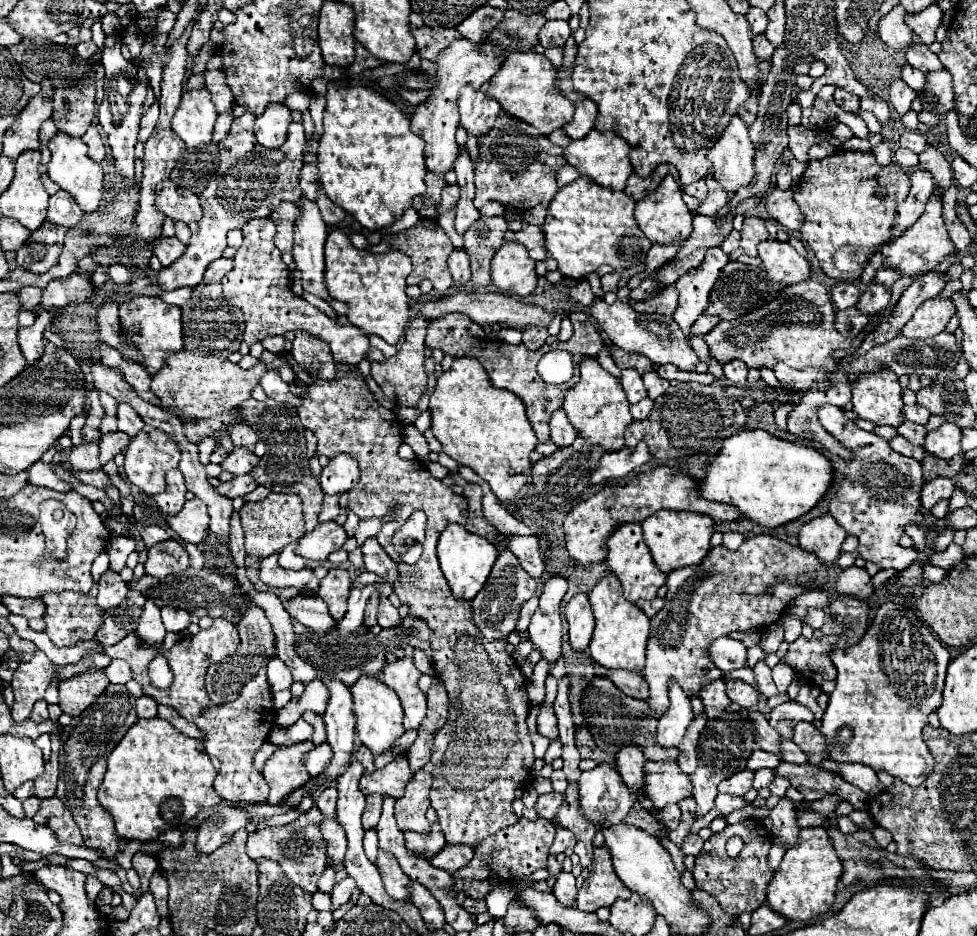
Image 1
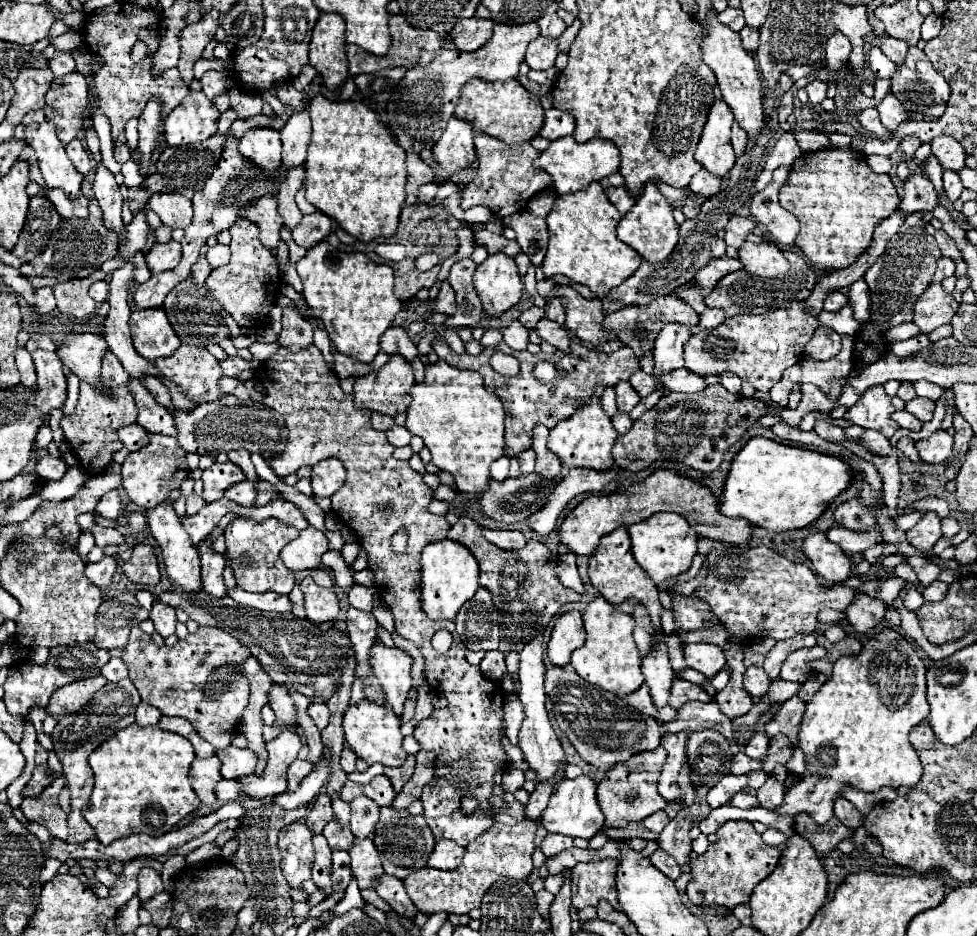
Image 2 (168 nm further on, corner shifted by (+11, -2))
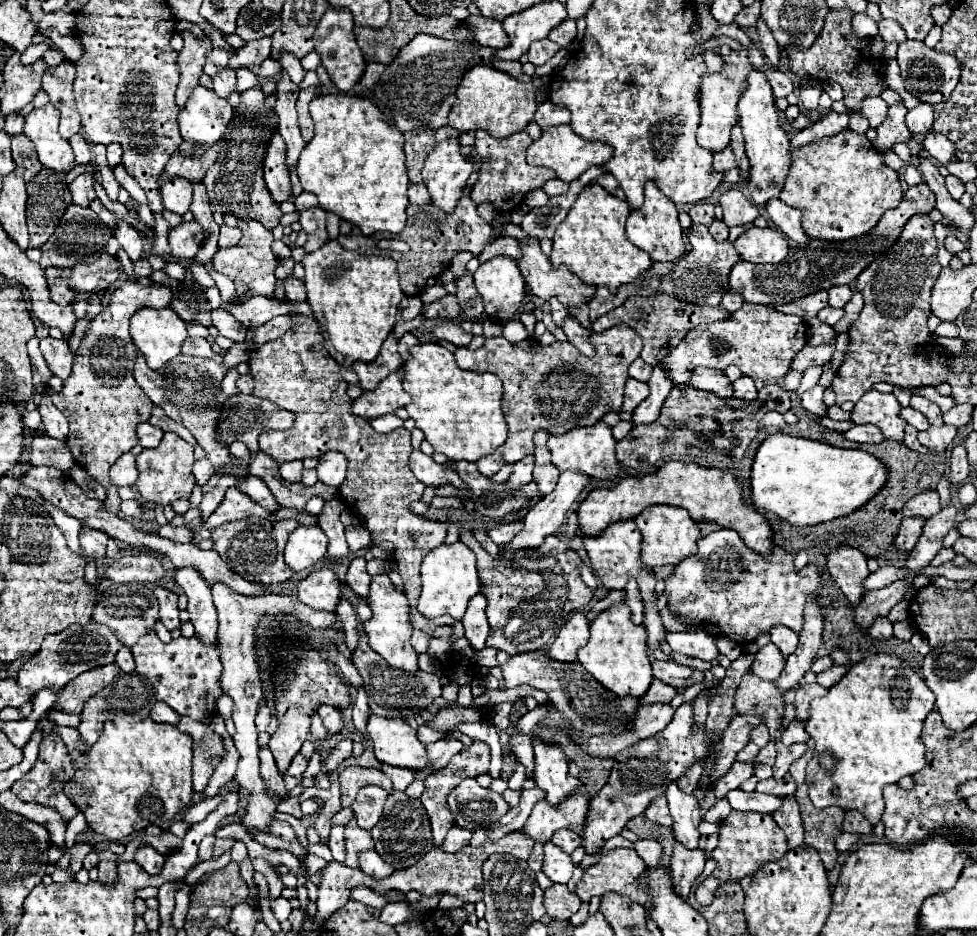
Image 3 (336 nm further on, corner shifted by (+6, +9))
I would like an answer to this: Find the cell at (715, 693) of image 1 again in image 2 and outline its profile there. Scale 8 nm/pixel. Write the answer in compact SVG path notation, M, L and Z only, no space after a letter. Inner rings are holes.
M673 678L673 688L671 688L671 696L669 696L669 704L673 708L681 708L685 702L691 700L699 700L699 702L709 702L711 696L697 684L687 682L683 678Z

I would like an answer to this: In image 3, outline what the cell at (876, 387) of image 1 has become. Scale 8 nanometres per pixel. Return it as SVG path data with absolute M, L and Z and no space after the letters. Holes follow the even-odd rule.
M868 391L854 407L852 421L854 423L872 423L880 427L886 439L902 441L906 421L900 417L900 403L892 393Z

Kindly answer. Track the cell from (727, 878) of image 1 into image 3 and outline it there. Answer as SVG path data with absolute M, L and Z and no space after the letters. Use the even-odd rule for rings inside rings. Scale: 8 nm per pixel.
M732 811L726 821L720 823L718 831L718 847L708 855L710 859L716 861L716 869L710 877L706 877L698 887L696 887L696 901L700 905L710 905L714 899L716 889L726 883L726 881L740 881L746 875L754 875L758 869L762 869L766 863L780 859L788 851L786 835L784 831L776 825L772 815L762 815L754 811Z

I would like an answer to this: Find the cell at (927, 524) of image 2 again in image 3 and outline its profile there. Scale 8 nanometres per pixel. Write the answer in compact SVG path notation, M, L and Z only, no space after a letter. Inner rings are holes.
M906 517L900 523L898 537L896 537L896 547L900 551L912 551L918 543L918 537L922 535L926 519L924 517Z

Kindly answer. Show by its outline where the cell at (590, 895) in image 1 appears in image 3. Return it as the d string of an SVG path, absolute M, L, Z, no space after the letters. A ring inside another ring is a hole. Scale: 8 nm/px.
M612 849L598 863L584 869L584 877L576 883L576 895L590 901L594 895L614 891L644 905L646 893L634 885L644 869L646 865L634 849Z

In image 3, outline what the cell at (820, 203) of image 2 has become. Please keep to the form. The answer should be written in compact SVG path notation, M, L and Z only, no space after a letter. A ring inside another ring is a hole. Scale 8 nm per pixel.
M850 129L840 131L832 137L816 139L804 147L798 147L792 151L792 165L790 173L786 177L784 189L780 193L780 199L792 207L798 207L804 211L802 227L810 239L820 241L846 241L866 235L876 227L884 211L894 209L902 201L902 189L898 181L898 173L884 165L882 153L876 151L872 145L862 147L862 137Z

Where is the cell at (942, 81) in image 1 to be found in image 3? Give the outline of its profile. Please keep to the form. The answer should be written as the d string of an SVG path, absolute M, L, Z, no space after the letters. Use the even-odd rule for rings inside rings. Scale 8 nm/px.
M904 41L898 47L896 59L898 59L898 65L902 69L902 79L904 79L906 91L916 95L924 103L938 105L938 103L948 101L950 93L958 85L960 63L954 57L950 57L950 55L936 55L936 53L932 53L922 41Z

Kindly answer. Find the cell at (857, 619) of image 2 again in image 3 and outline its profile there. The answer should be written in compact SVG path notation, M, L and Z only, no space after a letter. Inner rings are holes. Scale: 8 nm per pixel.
M876 617L874 623L870 625L868 633L876 639L888 639L888 637L892 637L892 623L888 621L888 617Z

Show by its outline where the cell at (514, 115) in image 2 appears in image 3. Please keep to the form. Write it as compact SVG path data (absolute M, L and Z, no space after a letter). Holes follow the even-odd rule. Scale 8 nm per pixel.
M476 65L460 81L456 101L448 115L448 125L456 131L486 129L492 137L510 137L526 129L536 113L536 87L532 83L520 83L512 75L492 67Z

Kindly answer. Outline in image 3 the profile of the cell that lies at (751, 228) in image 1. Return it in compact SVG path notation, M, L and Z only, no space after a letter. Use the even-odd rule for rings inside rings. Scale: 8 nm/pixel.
M730 189L726 191L722 197L720 197L720 205L724 209L724 223L728 227L734 227L734 225L744 225L744 223L750 223L754 221L760 211L756 205L752 205L744 193L740 189Z

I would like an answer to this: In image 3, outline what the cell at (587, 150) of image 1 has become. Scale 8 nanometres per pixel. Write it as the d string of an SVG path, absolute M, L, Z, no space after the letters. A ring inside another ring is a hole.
M558 125L554 129L546 129L542 133L542 137L538 141L534 141L530 145L530 149L526 151L526 161L530 161L530 165L540 165L540 167L548 167L556 171L556 177L572 183L576 177L580 177L590 165L604 165L604 161L612 159L612 147L602 143L602 141L584 141L582 137L578 137L570 125Z

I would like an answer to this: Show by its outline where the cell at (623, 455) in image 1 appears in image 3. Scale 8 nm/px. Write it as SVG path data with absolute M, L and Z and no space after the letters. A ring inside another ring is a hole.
M572 471L560 473L560 479L558 479L554 491L548 493L548 495L544 495L544 497L526 513L526 517L524 517L524 529L518 533L518 537L516 537L514 541L510 541L510 545L504 545L504 547L502 547L502 551L504 551L506 557L508 557L508 561L512 559L512 551L514 551L514 549L540 547L542 541L544 541L544 537L554 535L554 533L564 525L564 519L566 519L568 509L572 507L572 503L578 499L580 491L582 491L588 483L590 483L590 477L586 477L584 473L572 473Z

